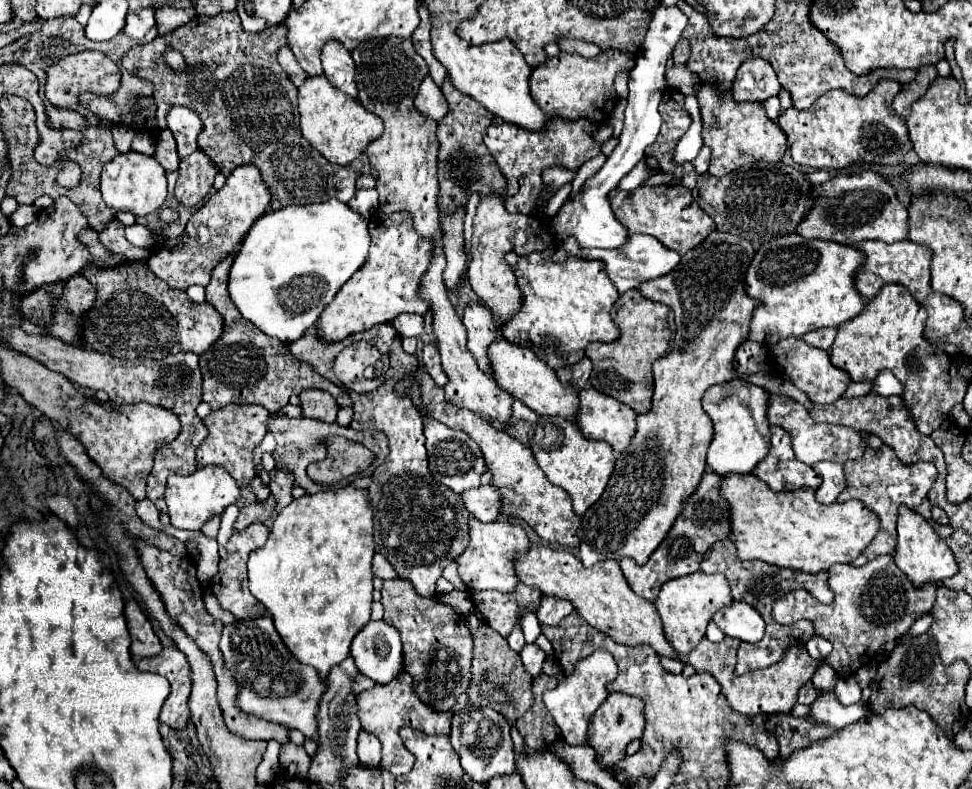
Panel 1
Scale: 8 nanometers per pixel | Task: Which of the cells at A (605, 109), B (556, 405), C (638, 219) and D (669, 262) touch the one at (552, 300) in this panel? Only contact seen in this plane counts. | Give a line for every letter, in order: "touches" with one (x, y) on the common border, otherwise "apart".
A: apart
B: touches (532, 350)
C: apart
D: touches (592, 259)

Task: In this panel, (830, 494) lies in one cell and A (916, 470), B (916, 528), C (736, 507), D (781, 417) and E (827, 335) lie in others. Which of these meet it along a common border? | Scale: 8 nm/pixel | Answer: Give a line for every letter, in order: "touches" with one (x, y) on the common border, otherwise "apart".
A: touches (845, 483)
B: apart
C: touches (820, 501)
D: touches (829, 461)
E: apart

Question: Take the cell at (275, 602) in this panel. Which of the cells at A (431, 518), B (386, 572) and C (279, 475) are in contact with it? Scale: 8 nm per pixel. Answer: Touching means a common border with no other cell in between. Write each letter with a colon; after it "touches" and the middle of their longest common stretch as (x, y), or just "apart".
A: touches (372, 519)
B: touches (372, 564)
C: touches (285, 506)

